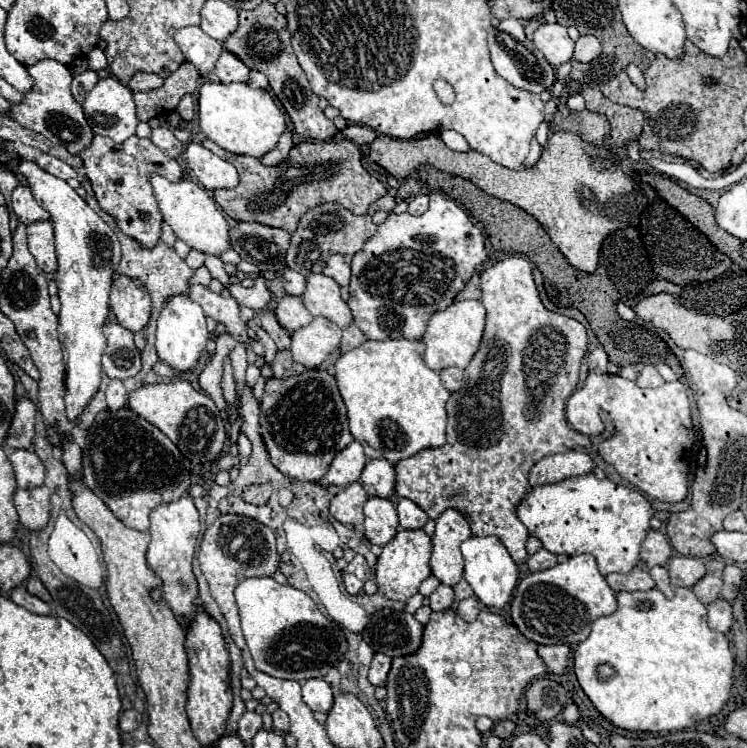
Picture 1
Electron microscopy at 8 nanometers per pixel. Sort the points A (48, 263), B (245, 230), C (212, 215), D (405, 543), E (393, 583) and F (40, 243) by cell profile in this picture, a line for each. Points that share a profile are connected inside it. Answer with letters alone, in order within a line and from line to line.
A F
B
C
D E

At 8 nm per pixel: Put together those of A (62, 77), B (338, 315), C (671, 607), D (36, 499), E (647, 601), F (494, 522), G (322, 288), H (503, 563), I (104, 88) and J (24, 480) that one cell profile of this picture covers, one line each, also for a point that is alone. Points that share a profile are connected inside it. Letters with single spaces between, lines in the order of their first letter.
A
B G
C E
D
F
H
I
J

